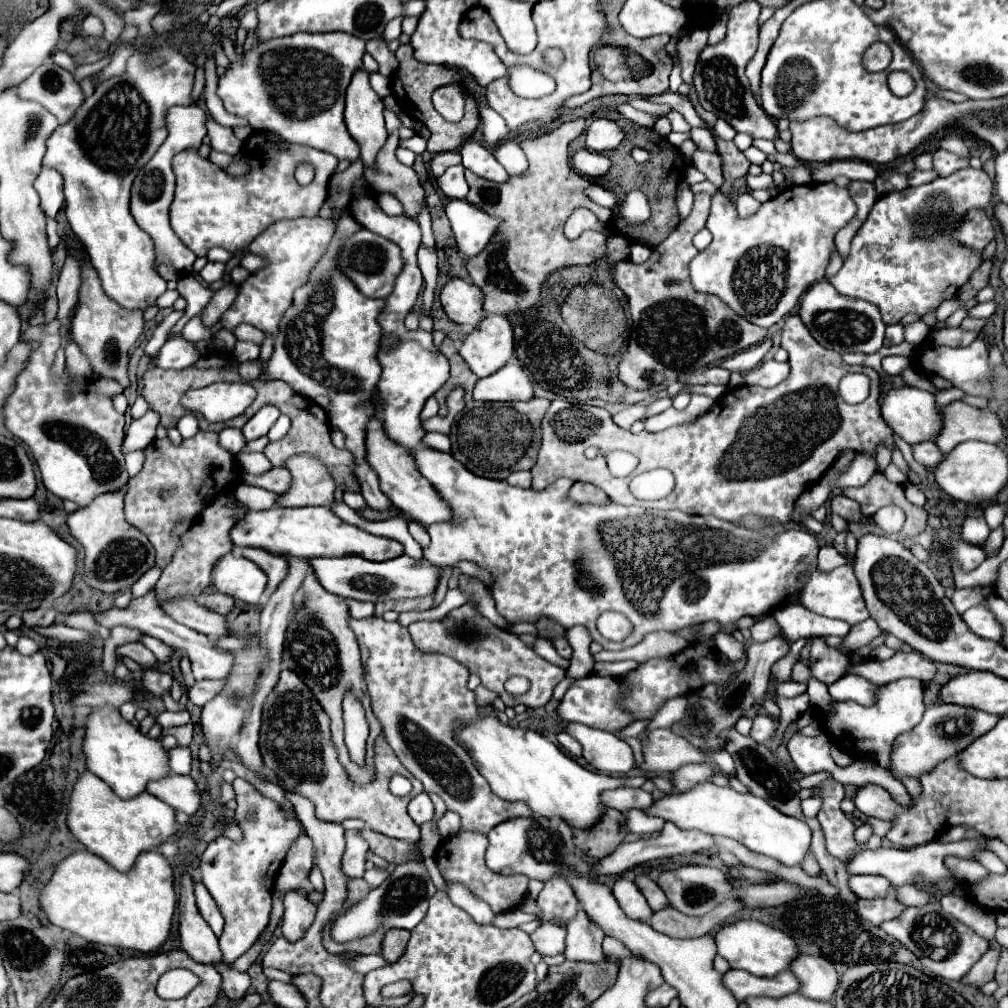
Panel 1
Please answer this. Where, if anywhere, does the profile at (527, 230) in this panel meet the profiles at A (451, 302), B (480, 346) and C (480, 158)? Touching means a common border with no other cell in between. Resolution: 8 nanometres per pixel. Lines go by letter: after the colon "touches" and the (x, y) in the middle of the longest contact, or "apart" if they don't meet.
A: touches (482, 293)
B: touches (496, 313)
C: touches (486, 179)

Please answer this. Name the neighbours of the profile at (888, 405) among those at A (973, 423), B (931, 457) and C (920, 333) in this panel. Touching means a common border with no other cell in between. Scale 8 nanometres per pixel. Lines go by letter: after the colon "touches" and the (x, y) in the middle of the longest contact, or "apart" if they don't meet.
A: touches (941, 423)
B: touches (923, 441)
C: apart

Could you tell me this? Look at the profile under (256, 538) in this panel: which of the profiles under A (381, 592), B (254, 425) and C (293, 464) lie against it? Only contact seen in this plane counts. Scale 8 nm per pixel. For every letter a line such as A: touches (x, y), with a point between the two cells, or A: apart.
A: touches (356, 555)
B: apart
C: touches (303, 506)

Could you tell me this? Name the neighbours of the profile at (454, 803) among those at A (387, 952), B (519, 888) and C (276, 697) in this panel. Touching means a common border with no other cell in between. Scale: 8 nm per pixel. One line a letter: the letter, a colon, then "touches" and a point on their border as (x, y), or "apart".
A: apart
B: touches (474, 830)
C: touches (402, 763)

